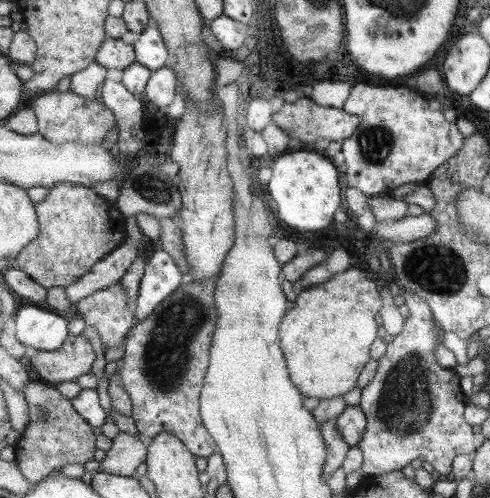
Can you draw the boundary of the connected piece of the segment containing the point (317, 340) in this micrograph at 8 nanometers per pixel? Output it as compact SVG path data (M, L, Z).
M353 266L297 296L279 332L284 352L288 352L292 380L300 384L304 396L330 400L356 387L362 369L371 359L370 348L378 330L376 316L381 312L382 303L377 282Z

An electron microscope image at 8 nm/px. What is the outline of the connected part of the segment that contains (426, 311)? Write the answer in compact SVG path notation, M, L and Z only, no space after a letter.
M400 290L404 294L405 304L410 310L404 328L394 340L387 344L384 357L378 359L378 368L374 378L362 389L359 407L366 414L367 432L358 447L363 453L361 471L364 477L382 476L384 472L400 471L413 460L421 459L434 467L442 478L449 477L453 470L454 458L466 454L472 456L474 446L474 428L464 420L464 394L460 388L460 376L454 370L438 366L434 350L440 343L442 332L436 326L432 309L426 301L412 294L412 291Z

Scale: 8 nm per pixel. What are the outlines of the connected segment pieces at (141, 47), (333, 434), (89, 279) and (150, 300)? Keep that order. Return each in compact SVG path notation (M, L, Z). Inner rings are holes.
M150 24L140 33L139 39L133 44L135 62L146 66L152 73L165 67L169 55L158 26Z
M324 422L321 427L324 443L327 444L327 463L323 467L323 480L327 481L339 470L348 456L349 445L339 432L336 422Z
M136 216L127 217L126 242L120 248L116 248L112 254L108 254L106 258L101 258L100 262L92 268L92 272L84 274L76 284L66 287L70 300L77 304L97 291L114 286L122 280L128 268L140 254L138 245L142 237Z
M161 248L151 254L139 284L138 296L133 303L137 321L144 322L151 318L156 307L160 307L164 299L176 293L183 277L171 253Z

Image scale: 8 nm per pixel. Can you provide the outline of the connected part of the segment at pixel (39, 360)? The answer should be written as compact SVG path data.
M80 334L70 335L60 350L38 350L38 354L30 359L42 378L60 385L90 374L94 370L98 354L92 342Z

